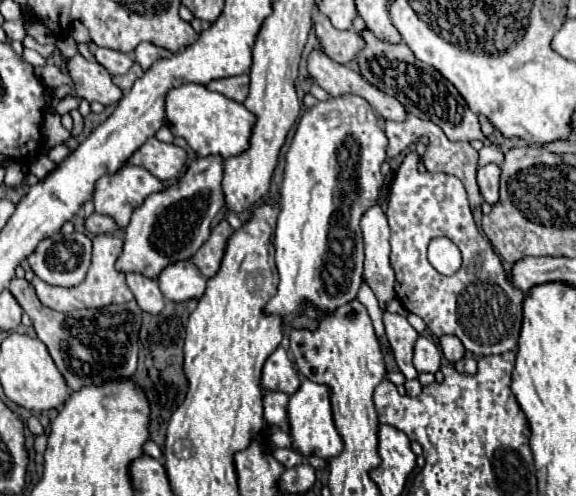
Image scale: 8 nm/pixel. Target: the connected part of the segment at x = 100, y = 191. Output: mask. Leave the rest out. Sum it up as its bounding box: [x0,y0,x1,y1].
[95,165,165,229]

